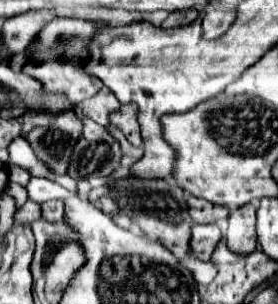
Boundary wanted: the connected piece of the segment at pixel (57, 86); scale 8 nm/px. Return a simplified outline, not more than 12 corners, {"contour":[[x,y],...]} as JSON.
{"contour":[[54,17],[22,71],[70,103],[104,85],[84,69],[104,21]]}

